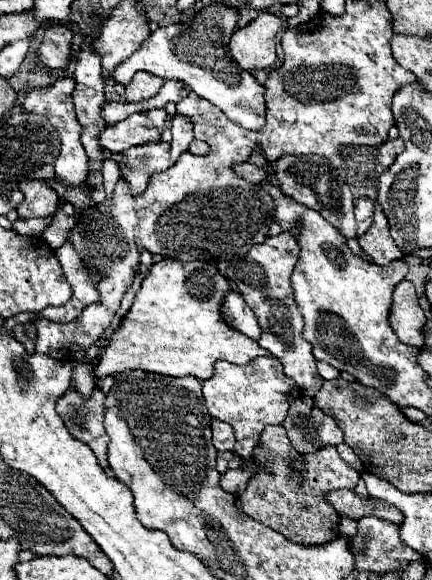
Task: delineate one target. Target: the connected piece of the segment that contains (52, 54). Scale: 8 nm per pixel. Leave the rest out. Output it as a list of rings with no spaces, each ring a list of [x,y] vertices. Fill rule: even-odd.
[[[49,24],[39,48],[39,66],[45,70],[63,68],[69,60],[73,32],[65,24]]]

